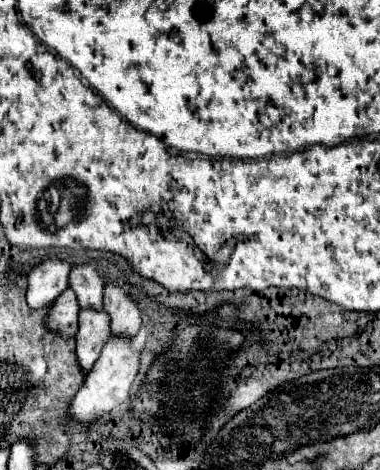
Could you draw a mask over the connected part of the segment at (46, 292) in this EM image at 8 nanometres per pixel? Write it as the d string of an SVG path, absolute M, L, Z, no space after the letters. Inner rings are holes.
M50 258L50 260L44 260L38 266L34 266L26 274L28 306L30 308L50 306L68 288L70 270L72 270L72 264L66 260L58 260L58 258Z

